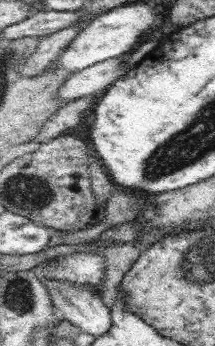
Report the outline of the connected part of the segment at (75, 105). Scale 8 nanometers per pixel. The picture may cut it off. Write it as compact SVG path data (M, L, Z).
M79 97L72 101L66 102L62 106L62 110L58 110L58 114L54 114L54 118L50 118L50 122L46 122L46 126L42 126L42 134L38 134L38 138L34 138L34 142L46 142L61 134L67 128L74 127L81 119L81 113L88 107L92 107L97 97Z

